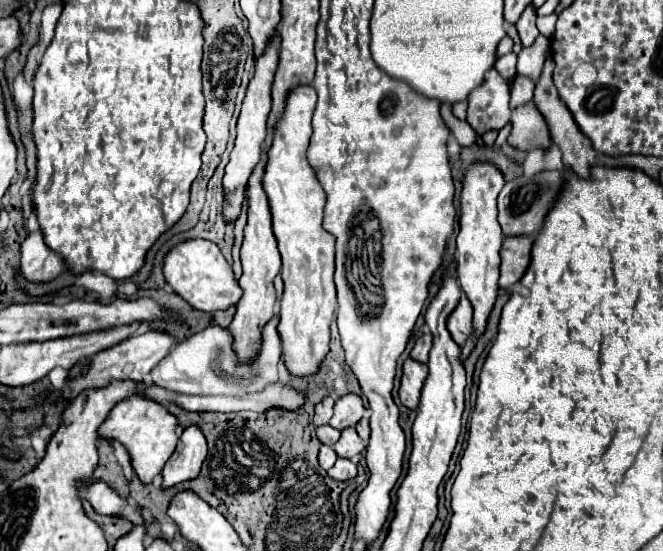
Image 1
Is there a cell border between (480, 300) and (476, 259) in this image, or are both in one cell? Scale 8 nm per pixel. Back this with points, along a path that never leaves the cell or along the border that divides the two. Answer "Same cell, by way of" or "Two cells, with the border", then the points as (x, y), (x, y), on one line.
Same cell, by way of (481, 278)

